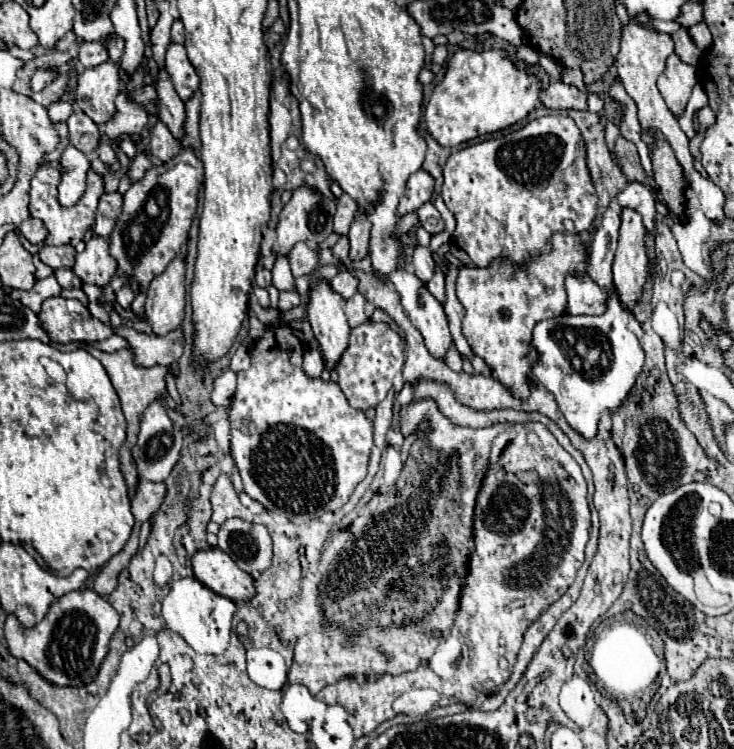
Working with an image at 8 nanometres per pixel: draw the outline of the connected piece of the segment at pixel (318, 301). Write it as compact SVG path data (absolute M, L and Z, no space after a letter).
M314 282L310 286L308 320L320 344L324 366L330 372L338 368L338 360L342 358L342 352L346 352L346 344L350 340L350 326L342 304L344 300L332 292L326 282Z

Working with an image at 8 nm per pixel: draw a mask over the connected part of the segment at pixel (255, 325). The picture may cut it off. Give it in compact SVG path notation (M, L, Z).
M249 316L249 334L253 339L260 338L269 325L263 324L257 317Z

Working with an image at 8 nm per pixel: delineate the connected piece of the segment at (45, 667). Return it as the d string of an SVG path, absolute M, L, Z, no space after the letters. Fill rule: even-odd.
M94 590L64 594L50 606L48 614L34 628L22 628L14 616L6 618L6 642L14 658L26 660L46 682L54 686L82 686L94 682L102 660L110 652L110 640L118 630L118 612Z

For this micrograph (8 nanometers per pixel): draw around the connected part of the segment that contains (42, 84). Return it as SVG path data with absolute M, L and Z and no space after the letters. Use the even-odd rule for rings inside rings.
M36 68L30 76L30 88L34 92L42 92L46 88L46 84L52 84L52 80L58 78L58 70L56 68Z

